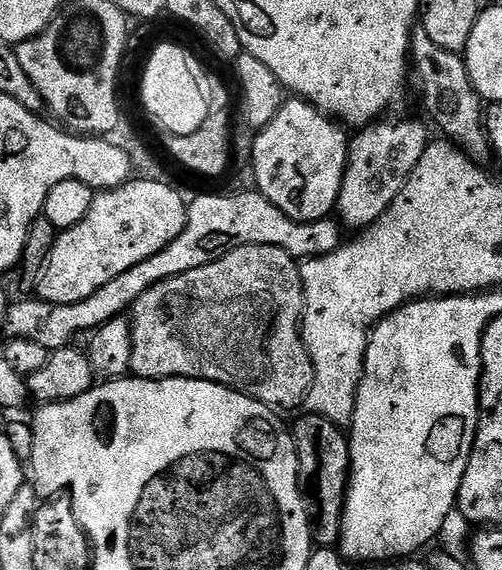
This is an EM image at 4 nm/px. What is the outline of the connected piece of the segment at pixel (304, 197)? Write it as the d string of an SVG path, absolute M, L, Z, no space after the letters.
M291 97L277 117L256 135L259 136L251 151L251 163L255 166L254 186L259 194L298 223L328 218L339 206L341 181L349 157L348 128L318 111L306 99Z

